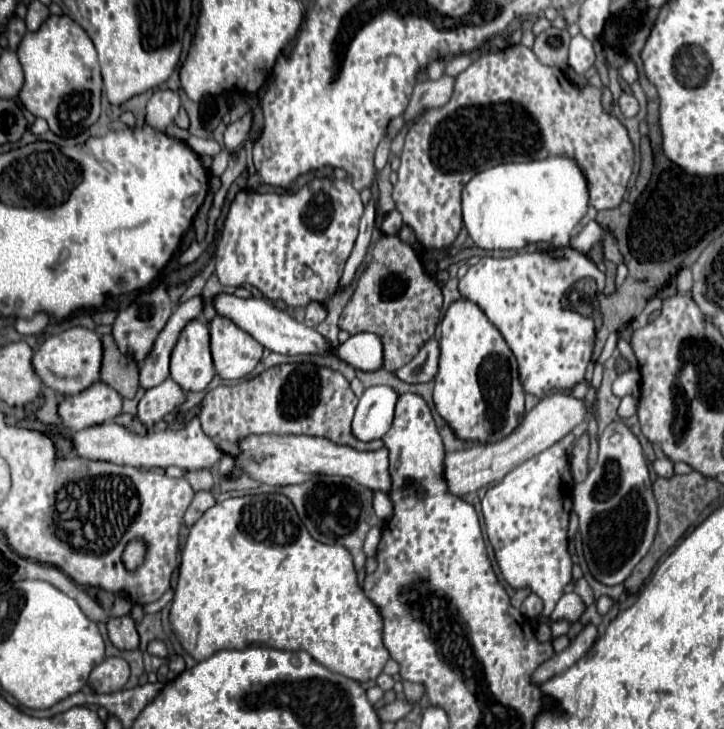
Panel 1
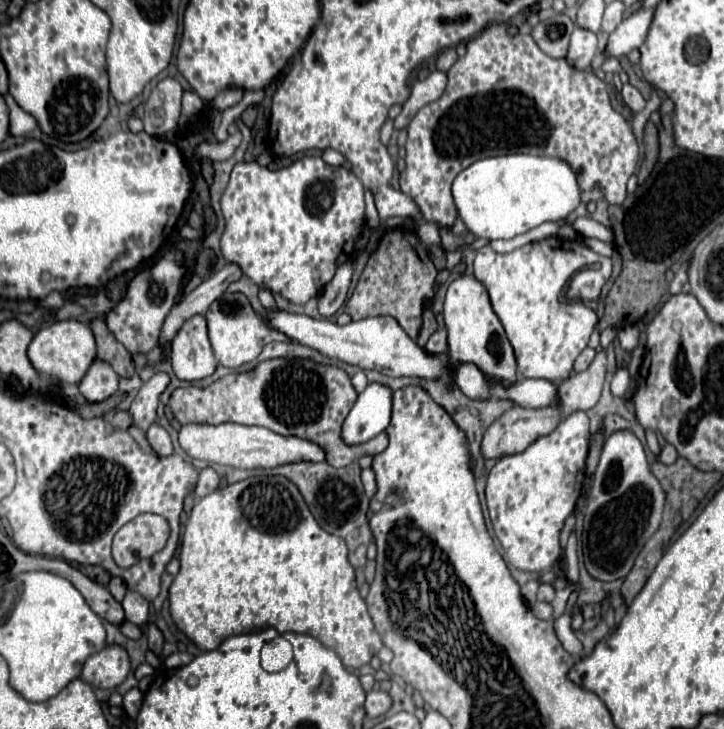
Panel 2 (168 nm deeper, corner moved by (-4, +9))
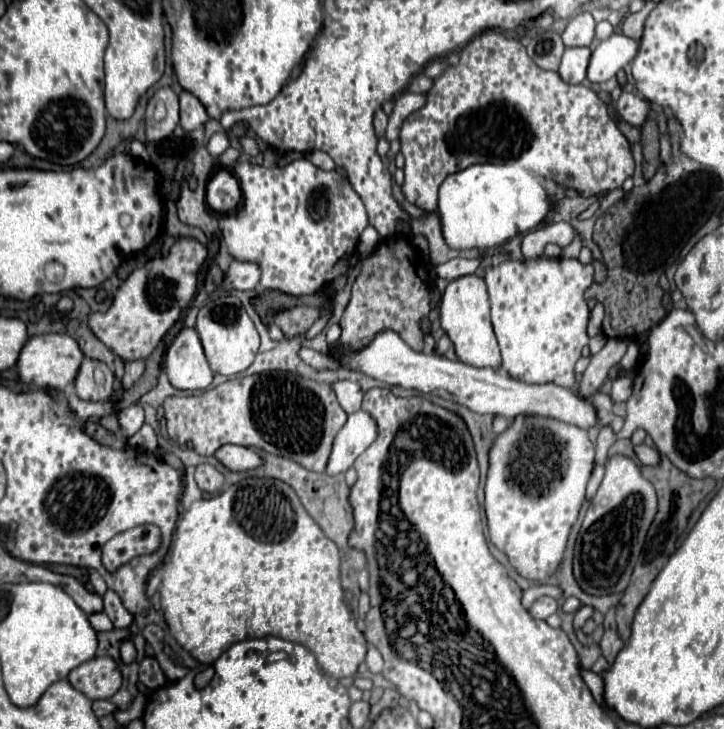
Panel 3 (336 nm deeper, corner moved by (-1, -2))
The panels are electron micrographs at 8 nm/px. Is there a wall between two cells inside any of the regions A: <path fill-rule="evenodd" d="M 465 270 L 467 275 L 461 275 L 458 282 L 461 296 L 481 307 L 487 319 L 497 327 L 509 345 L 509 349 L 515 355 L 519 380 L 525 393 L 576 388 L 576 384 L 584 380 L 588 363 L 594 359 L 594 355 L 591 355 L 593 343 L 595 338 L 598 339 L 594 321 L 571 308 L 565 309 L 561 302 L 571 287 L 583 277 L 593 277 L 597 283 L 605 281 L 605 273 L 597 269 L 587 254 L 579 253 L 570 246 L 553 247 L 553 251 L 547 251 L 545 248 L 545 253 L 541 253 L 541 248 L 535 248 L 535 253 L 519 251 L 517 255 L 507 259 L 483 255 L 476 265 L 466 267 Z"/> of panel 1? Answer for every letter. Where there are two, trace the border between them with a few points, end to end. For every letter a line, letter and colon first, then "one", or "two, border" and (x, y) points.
A: one

